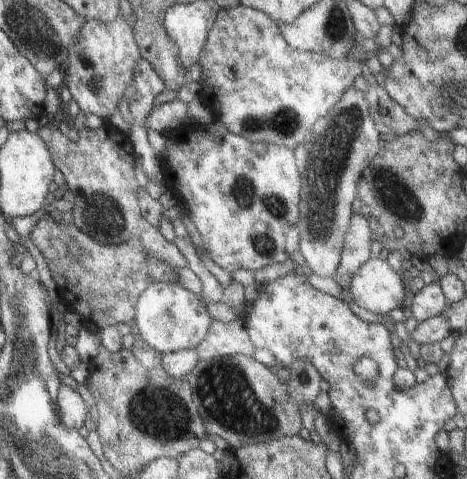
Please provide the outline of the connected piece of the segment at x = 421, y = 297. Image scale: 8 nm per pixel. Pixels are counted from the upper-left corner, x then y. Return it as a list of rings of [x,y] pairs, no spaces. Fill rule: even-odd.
[[[440,280],[424,285],[424,287],[407,303],[410,314],[417,322],[442,314],[448,306],[444,292],[442,292]]]

